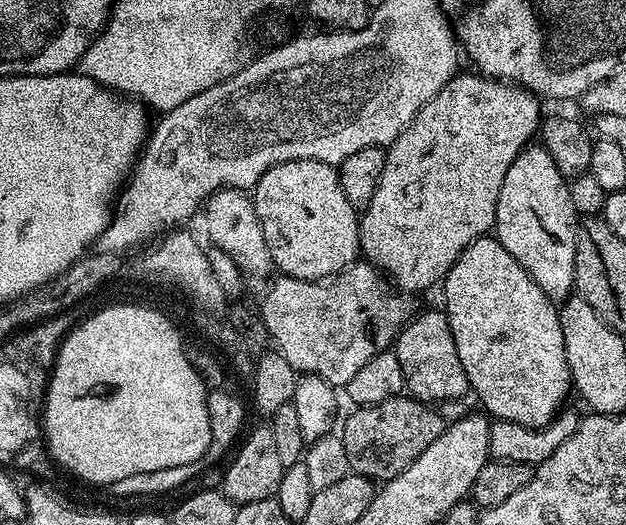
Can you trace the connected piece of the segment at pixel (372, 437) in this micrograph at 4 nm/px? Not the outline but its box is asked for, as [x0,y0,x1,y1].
[339,393,447,481]

